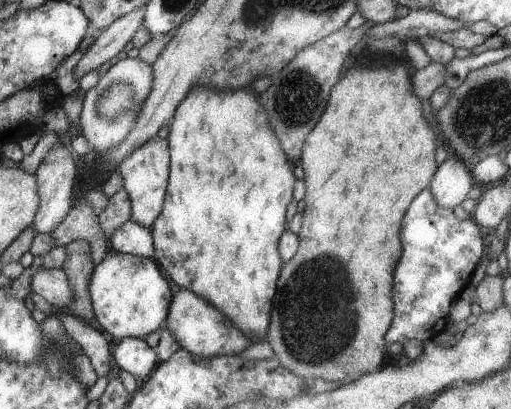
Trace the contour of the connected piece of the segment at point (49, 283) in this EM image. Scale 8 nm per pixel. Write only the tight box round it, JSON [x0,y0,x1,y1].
[30,268,75,308]

